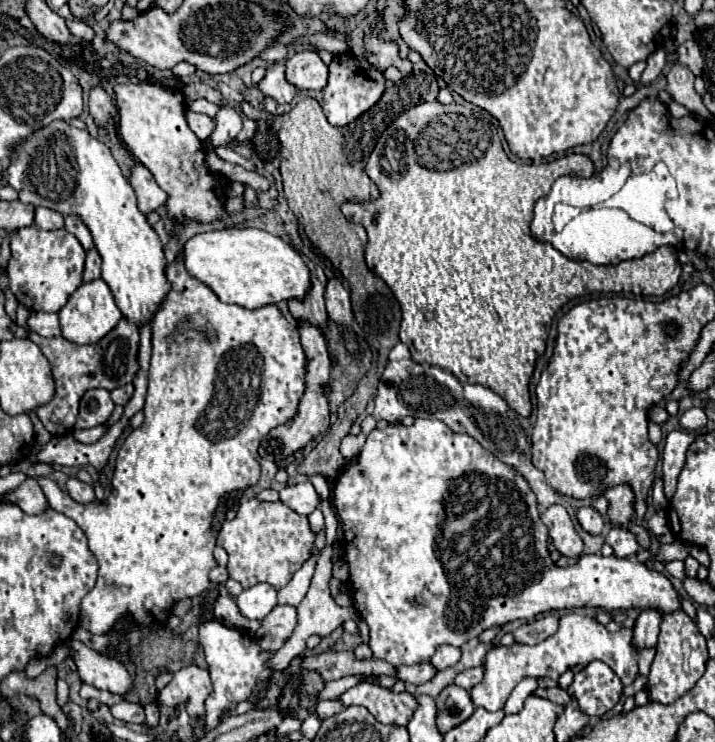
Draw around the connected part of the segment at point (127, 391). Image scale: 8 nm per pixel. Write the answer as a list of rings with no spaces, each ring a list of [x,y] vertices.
[[[126,384],[126,386],[120,386],[120,388],[114,388],[110,394],[112,394],[112,400],[114,404],[120,404],[120,406],[126,406],[130,396],[134,392],[134,386],[132,384]]]

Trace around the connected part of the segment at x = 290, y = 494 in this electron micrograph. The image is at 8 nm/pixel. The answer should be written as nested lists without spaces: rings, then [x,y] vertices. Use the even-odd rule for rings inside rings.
[[[308,480],[298,482],[294,486],[284,486],[278,494],[280,500],[300,516],[308,516],[318,506],[318,494]]]

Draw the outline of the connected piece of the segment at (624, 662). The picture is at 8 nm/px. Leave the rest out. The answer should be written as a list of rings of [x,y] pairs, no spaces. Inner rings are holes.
[[[566,614],[560,618],[560,626],[556,634],[548,636],[544,642],[536,646],[512,644],[512,646],[494,646],[488,650],[484,658],[484,678],[470,690],[470,698],[474,706],[482,706],[490,712],[504,708],[510,692],[522,678],[552,678],[558,680],[560,674],[574,666],[586,666],[592,660],[606,662],[622,680],[624,686],[632,684],[638,676],[638,650],[632,646],[632,630],[624,628],[620,632],[608,632],[594,618],[582,614]]]

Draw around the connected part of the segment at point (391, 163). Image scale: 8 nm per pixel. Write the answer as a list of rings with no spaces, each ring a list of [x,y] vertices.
[[[434,100],[434,102],[422,102],[422,104],[416,104],[416,106],[408,108],[392,124],[388,124],[386,130],[380,134],[380,138],[378,138],[364,170],[374,180],[374,184],[378,186],[380,196],[372,202],[366,202],[366,204],[346,202],[342,206],[342,214],[346,216],[346,220],[350,220],[354,224],[362,224],[368,232],[366,264],[376,276],[380,276],[390,286],[390,290],[394,292],[394,296],[398,298],[398,302],[402,306],[400,340],[410,348],[412,358],[418,364],[428,362],[428,364],[434,364],[434,366],[449,370],[462,384],[482,384],[482,386],[492,388],[520,416],[530,416],[530,412],[532,412],[528,386],[530,386],[530,378],[532,378],[532,372],[534,372],[534,364],[536,364],[538,356],[546,350],[548,328],[552,324],[552,318],[554,318],[556,310],[564,302],[581,296],[612,292],[632,292],[636,296],[640,296],[640,294],[644,294],[644,296],[662,296],[670,288],[676,286],[682,272],[682,266],[678,262],[678,254],[672,246],[660,246],[654,254],[646,254],[638,260],[626,260],[626,262],[620,262],[616,266],[594,266],[590,262],[570,260],[564,254],[560,254],[556,248],[552,248],[552,244],[544,244],[544,242],[534,240],[530,236],[530,222],[532,222],[534,202],[544,198],[550,192],[556,178],[560,178],[560,176],[588,178],[590,174],[594,174],[594,166],[592,166],[590,158],[584,156],[584,154],[568,154],[564,158],[558,158],[554,162],[540,164],[540,166],[512,162],[506,156],[504,148],[502,148],[502,142],[500,142],[500,136],[498,136],[494,124],[490,122],[490,114],[486,114],[484,110],[472,110],[470,104],[448,104],[448,106],[444,106],[438,100]]]

